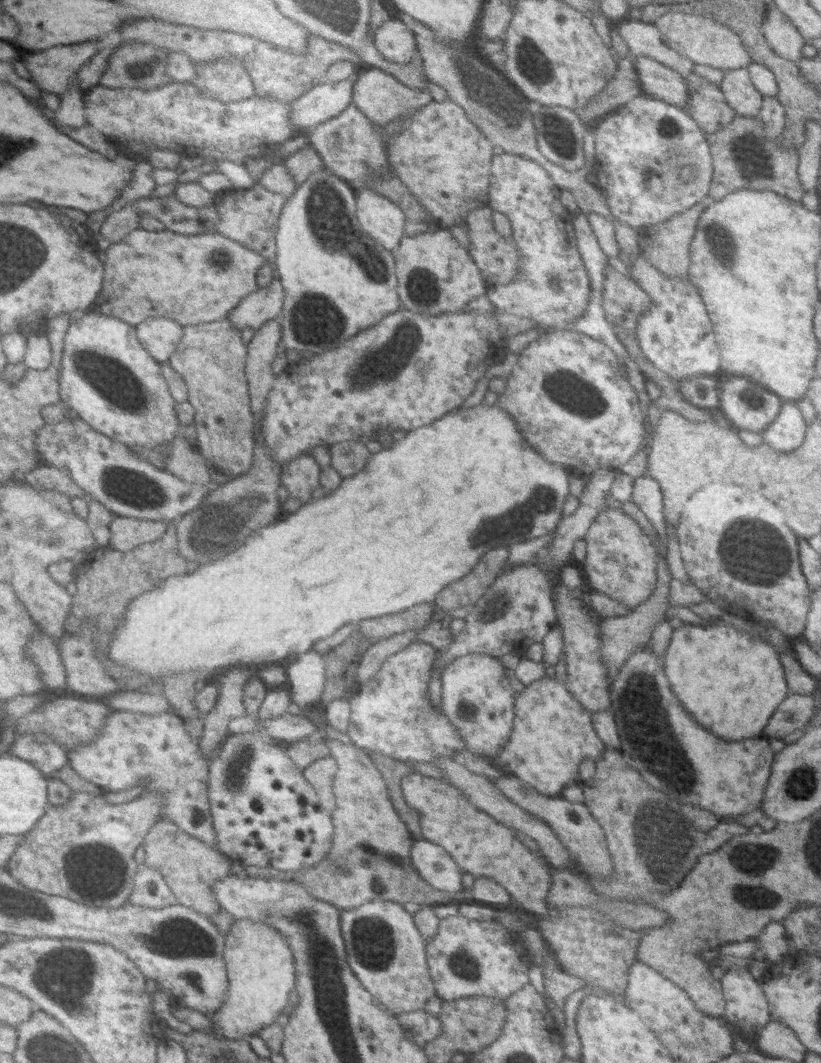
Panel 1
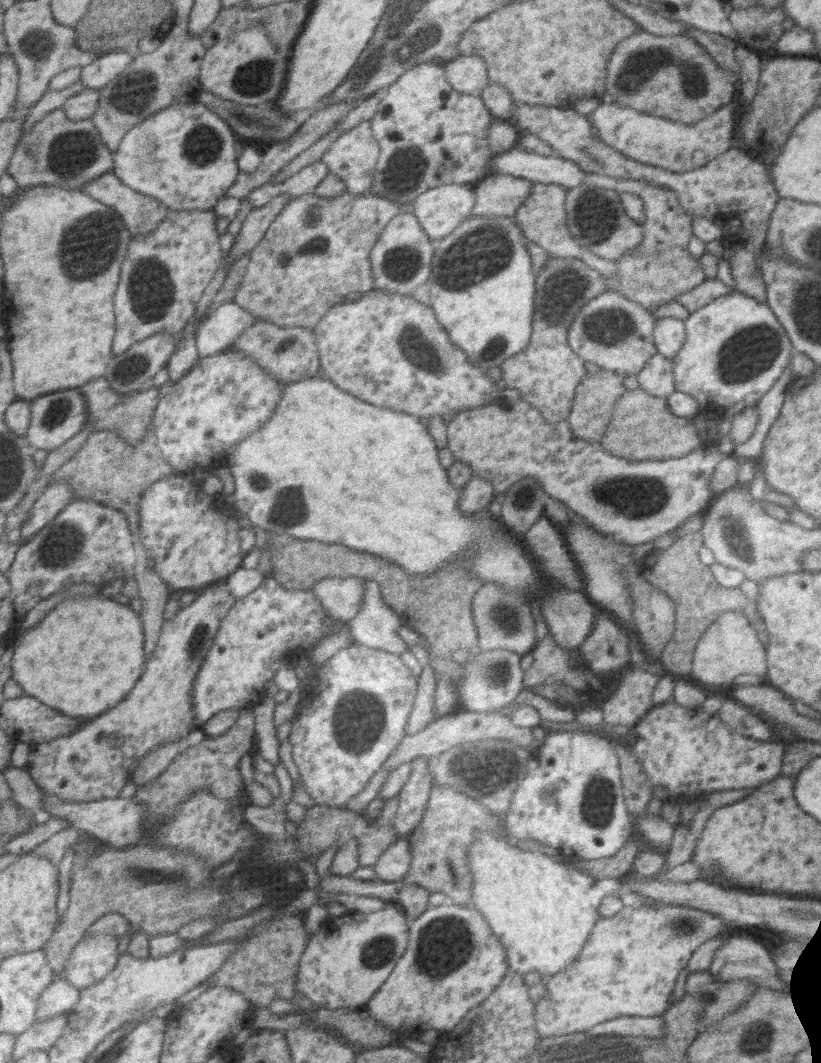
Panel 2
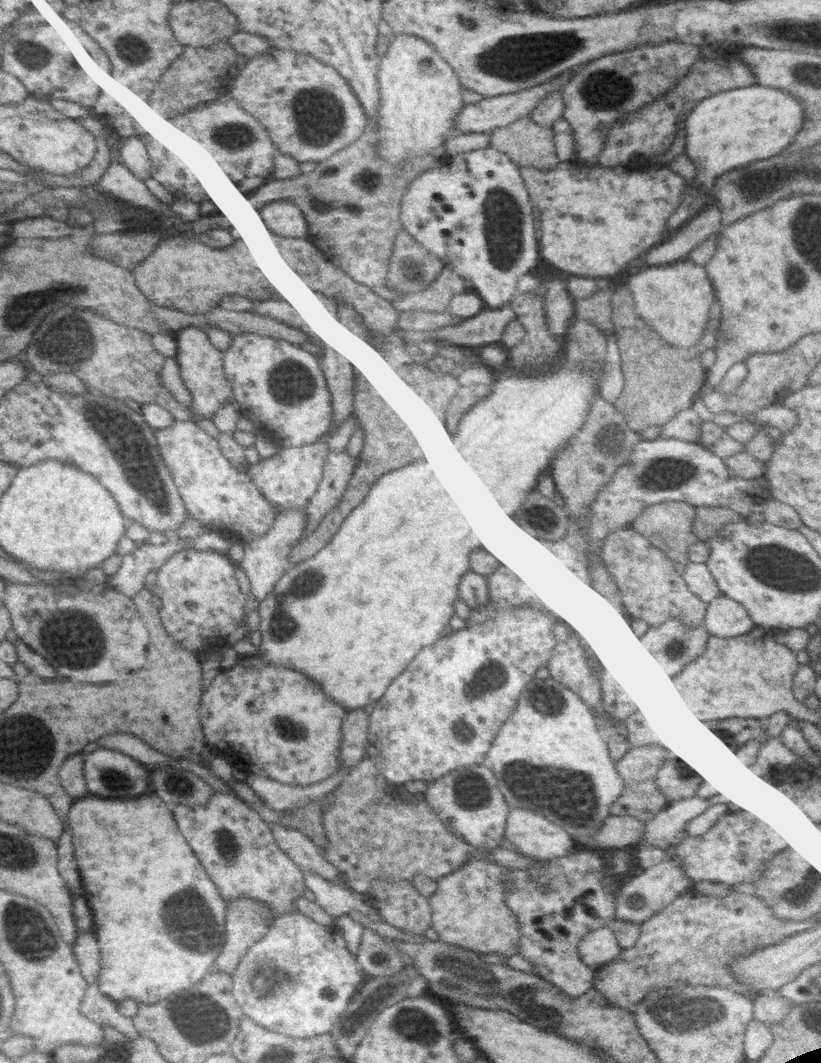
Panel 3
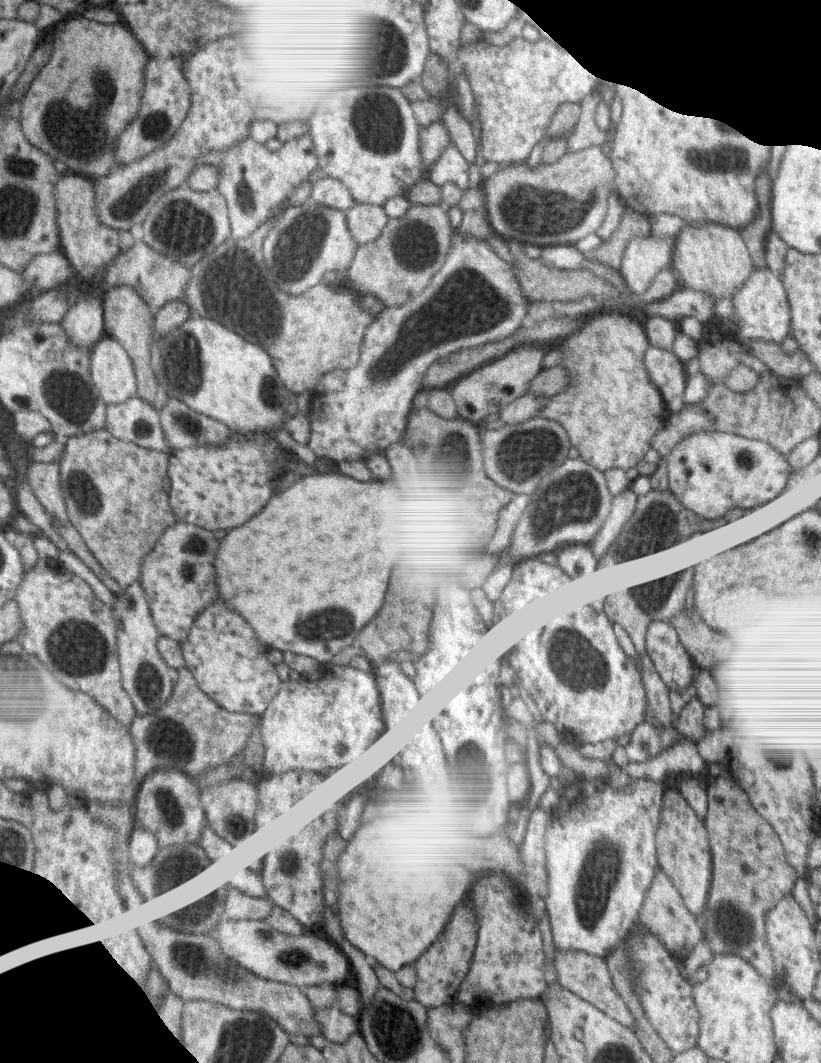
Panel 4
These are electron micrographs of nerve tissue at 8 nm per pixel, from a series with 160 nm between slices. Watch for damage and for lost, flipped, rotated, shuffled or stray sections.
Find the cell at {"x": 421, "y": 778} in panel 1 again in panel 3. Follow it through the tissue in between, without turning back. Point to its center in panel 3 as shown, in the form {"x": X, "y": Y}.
{"x": 182, "y": 273}

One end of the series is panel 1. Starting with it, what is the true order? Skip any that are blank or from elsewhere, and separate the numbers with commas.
1, 3, 2, 4

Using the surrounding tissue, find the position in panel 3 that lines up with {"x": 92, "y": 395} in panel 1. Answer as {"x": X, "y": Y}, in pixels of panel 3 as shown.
{"x": 763, "y": 543}

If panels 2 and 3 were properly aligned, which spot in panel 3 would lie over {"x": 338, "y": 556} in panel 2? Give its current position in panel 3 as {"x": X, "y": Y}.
{"x": 326, "y": 539}

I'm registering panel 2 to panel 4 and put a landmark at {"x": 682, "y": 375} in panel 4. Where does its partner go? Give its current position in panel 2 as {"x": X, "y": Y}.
{"x": 649, "y": 717}

